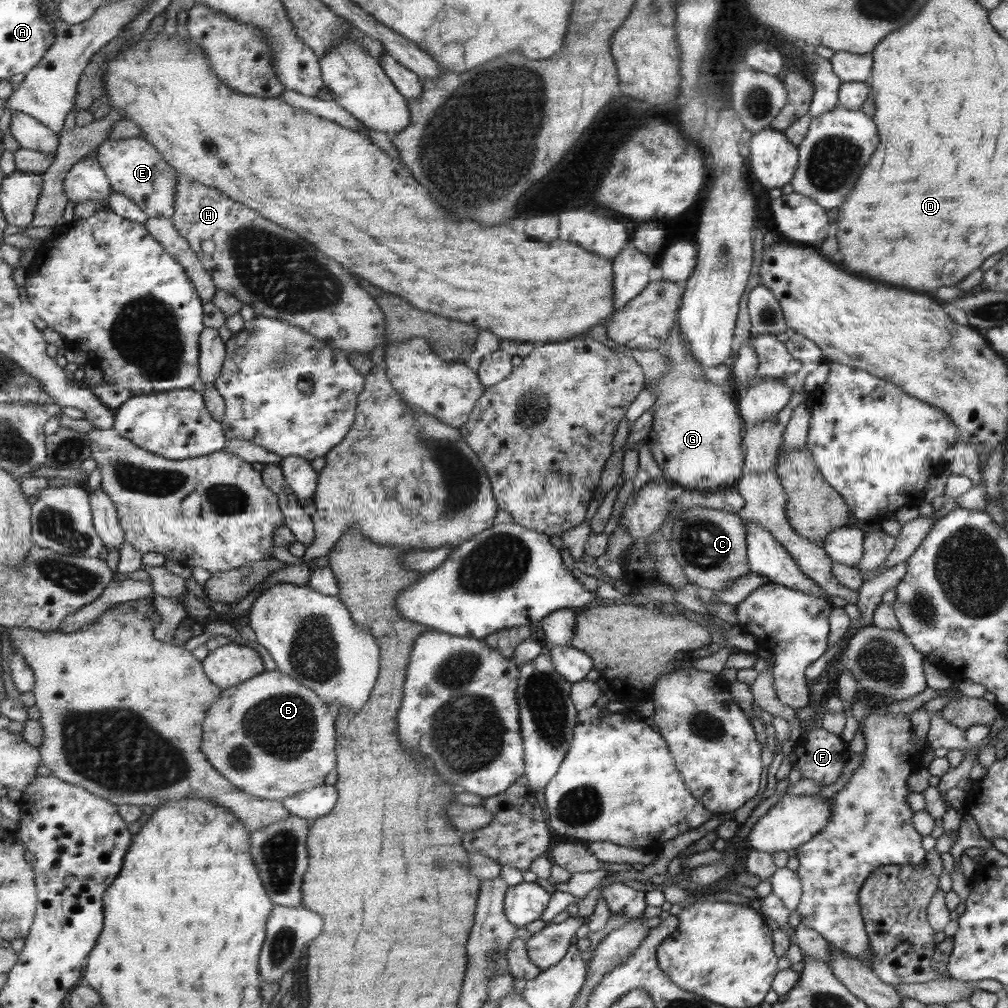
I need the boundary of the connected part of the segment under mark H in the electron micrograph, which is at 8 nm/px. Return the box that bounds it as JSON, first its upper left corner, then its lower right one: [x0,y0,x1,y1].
[171,168,386,354]

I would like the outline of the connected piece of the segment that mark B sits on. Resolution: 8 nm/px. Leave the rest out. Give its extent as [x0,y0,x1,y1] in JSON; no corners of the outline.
[201,669,339,801]

